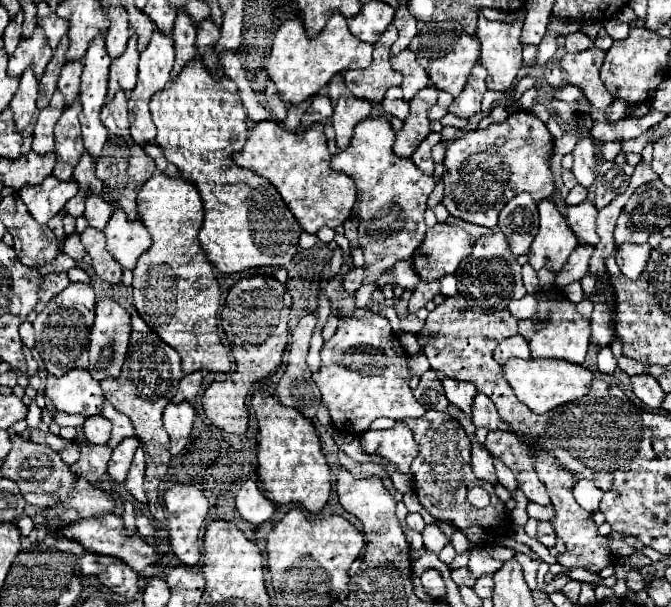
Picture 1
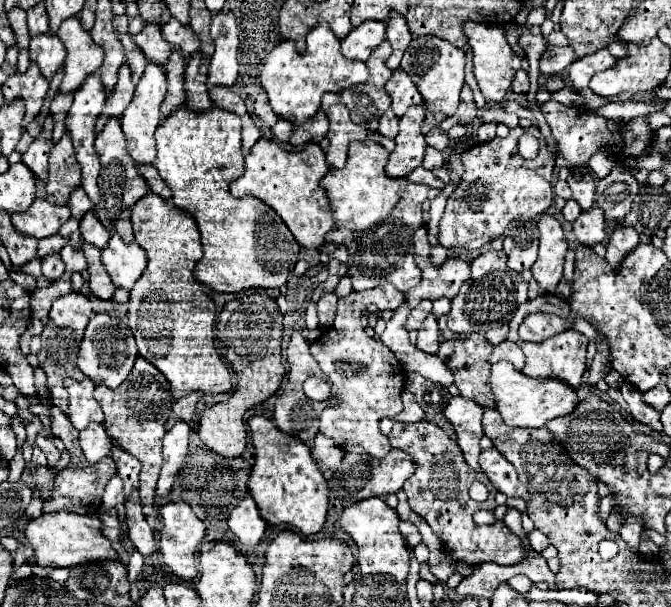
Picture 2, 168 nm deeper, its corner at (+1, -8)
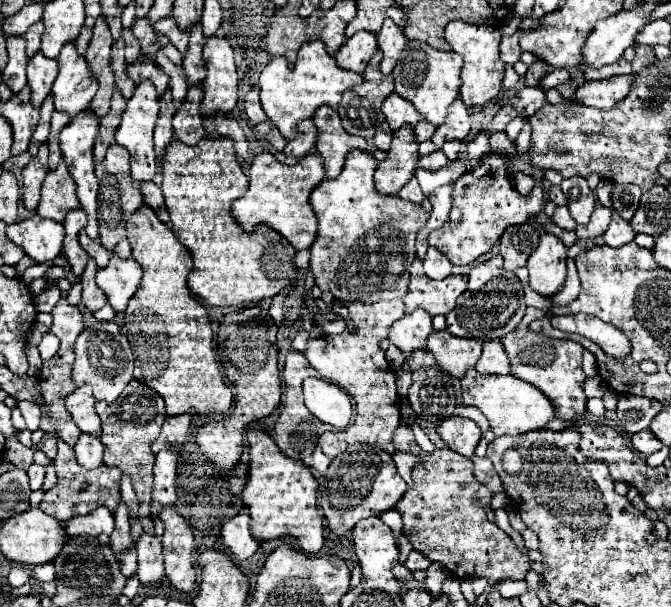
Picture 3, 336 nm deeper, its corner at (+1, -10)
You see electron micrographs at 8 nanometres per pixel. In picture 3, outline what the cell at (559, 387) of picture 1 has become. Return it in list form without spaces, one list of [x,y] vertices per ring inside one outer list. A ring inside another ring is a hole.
[[[475,369],[467,371],[467,379],[461,381],[461,395],[463,395],[463,405],[477,407],[487,417],[495,437],[537,431],[543,429],[553,419],[553,403],[549,403],[549,399],[545,399],[545,395],[537,391],[537,387],[521,379],[515,379],[513,375],[481,377]]]

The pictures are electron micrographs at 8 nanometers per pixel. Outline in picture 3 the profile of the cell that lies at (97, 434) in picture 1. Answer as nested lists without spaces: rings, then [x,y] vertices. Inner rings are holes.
[[[81,435],[73,449],[77,453],[79,465],[83,465],[85,469],[95,469],[95,467],[103,465],[103,445],[97,437]]]

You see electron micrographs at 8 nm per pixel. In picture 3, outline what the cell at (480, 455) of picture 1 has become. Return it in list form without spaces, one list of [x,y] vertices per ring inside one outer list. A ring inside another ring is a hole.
[[[449,417],[437,427],[439,437],[447,443],[449,449],[461,453],[463,457],[471,459],[475,453],[475,447],[481,439],[481,431],[475,421],[465,417]]]

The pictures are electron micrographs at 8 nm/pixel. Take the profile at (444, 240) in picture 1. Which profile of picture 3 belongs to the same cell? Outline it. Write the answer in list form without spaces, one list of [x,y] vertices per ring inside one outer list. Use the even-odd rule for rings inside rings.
[[[415,259],[409,267],[409,287],[403,297],[405,313],[413,313],[415,309],[425,309],[431,317],[447,315],[457,297],[467,289],[467,279],[461,275],[449,275],[441,281],[433,281],[423,273],[423,263]]]

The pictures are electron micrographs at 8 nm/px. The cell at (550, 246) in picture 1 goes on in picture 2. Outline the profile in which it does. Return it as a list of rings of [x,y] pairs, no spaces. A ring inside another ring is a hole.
[[[543,213],[537,221],[537,227],[541,231],[539,257],[533,263],[531,273],[545,293],[555,293],[563,277],[563,263],[569,245],[561,229],[561,223],[551,213]]]

